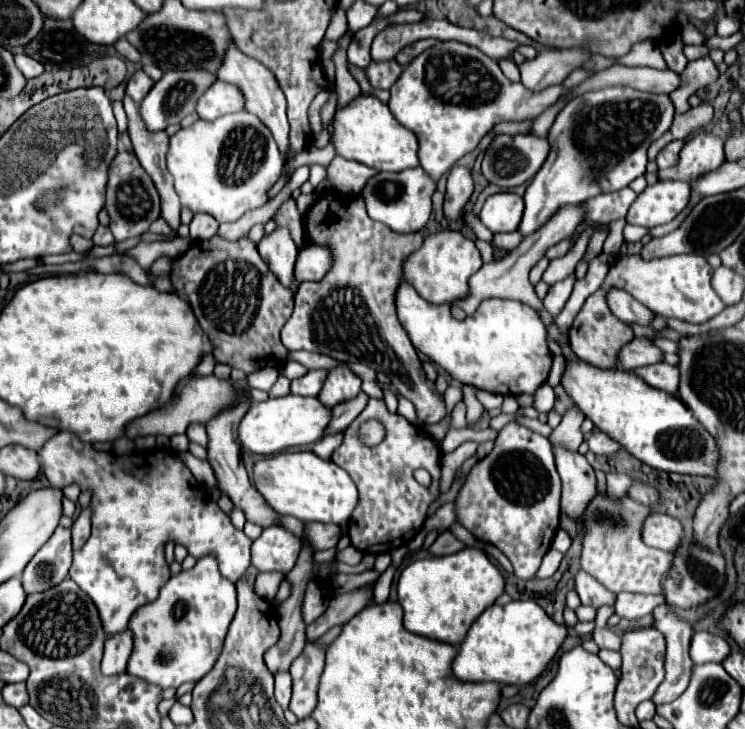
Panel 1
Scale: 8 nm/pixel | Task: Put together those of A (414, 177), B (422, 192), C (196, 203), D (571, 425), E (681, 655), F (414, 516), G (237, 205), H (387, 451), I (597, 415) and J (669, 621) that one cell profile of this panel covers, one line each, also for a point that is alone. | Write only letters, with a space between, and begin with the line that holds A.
A B
C G
D
E J
F H
I

